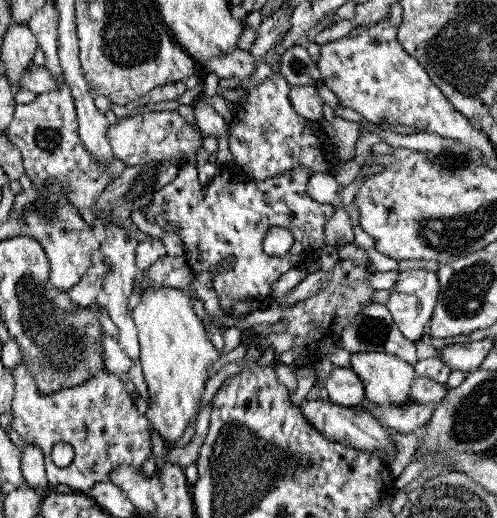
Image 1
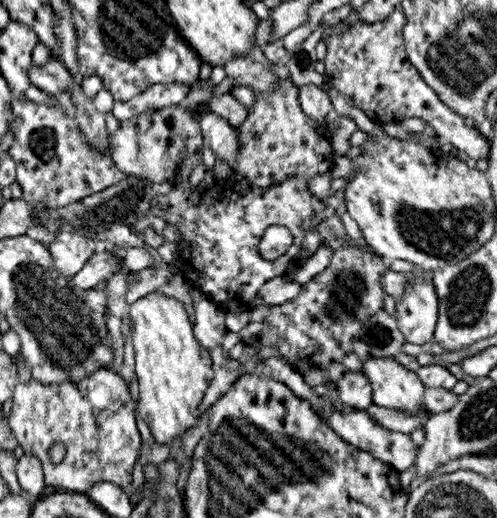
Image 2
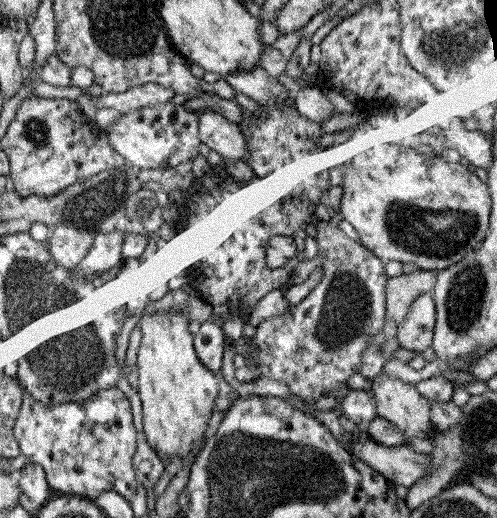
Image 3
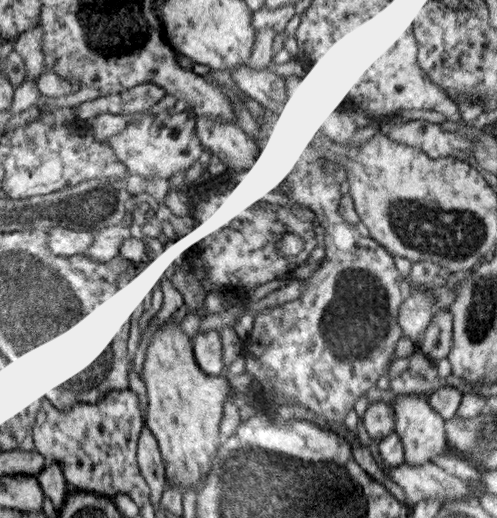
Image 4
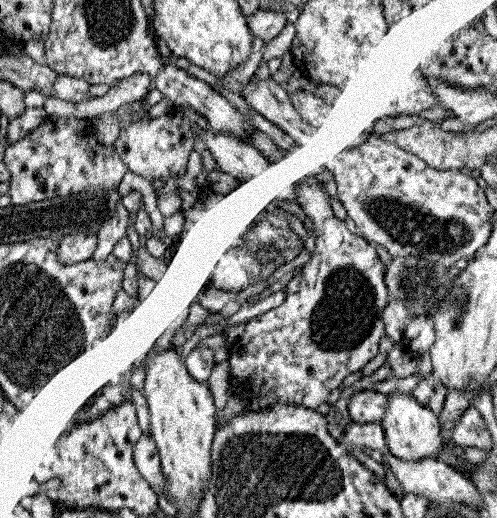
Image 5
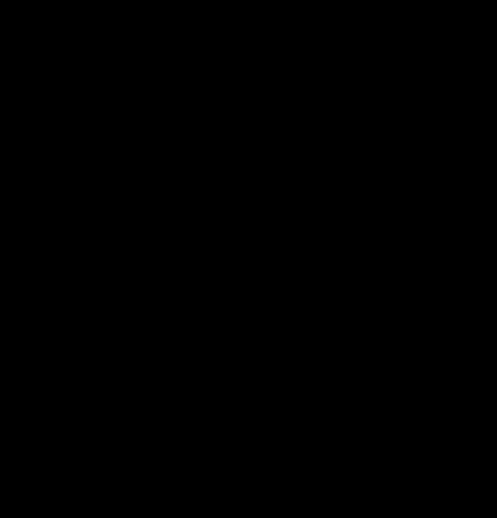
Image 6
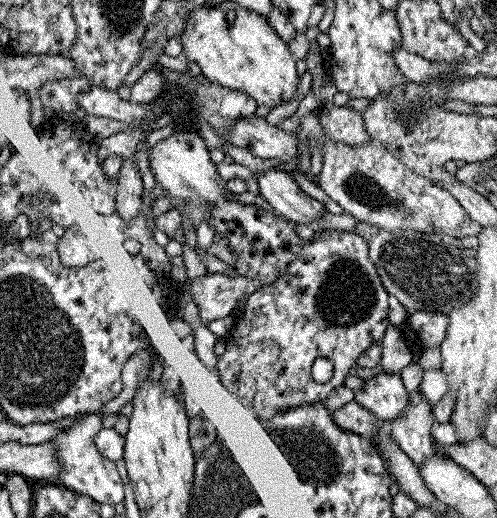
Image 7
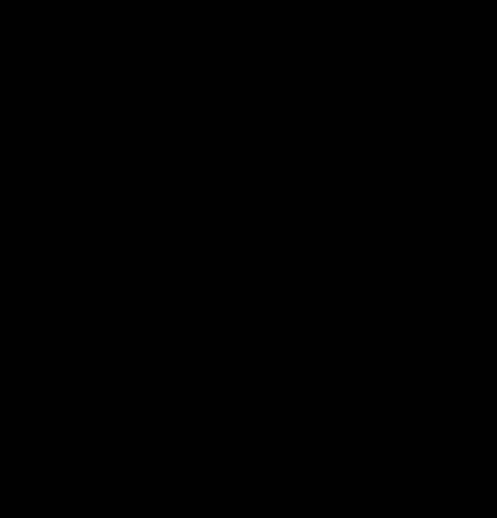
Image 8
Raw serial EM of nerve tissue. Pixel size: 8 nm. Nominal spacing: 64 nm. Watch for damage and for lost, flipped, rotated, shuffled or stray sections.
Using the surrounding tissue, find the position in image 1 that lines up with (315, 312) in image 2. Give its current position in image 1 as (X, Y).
(310, 314)

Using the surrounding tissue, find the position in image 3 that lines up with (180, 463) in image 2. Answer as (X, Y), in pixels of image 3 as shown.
(184, 472)

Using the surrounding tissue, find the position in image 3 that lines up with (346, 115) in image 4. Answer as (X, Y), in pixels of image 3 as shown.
(329, 99)

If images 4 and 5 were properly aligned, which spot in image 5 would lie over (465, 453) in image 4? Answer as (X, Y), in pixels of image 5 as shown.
(463, 446)

